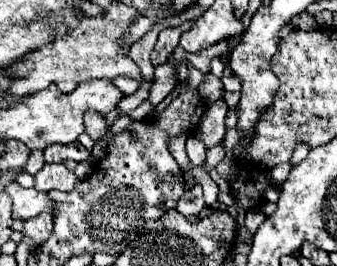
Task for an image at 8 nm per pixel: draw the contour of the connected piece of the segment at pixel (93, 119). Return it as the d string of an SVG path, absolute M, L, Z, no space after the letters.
M87 112L87 116L85 116L85 132L95 140L95 138L101 138L101 136L105 136L105 132L107 132L107 124L105 124L105 120L103 120L103 116L99 116L97 112Z

